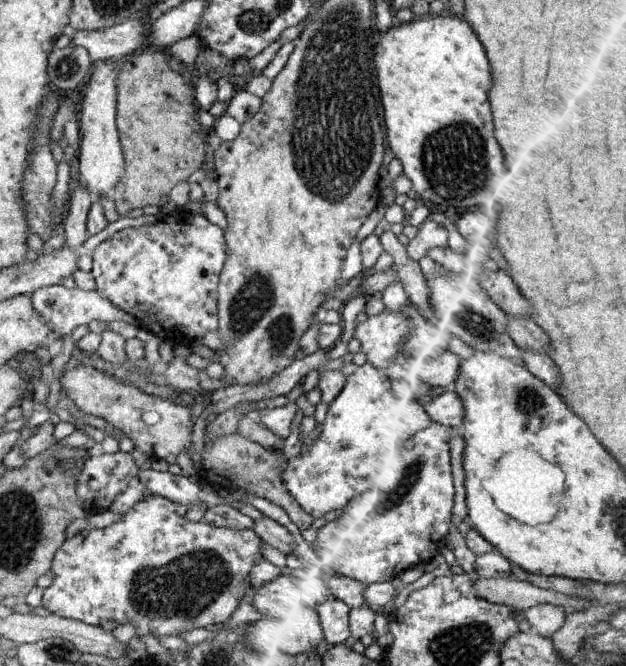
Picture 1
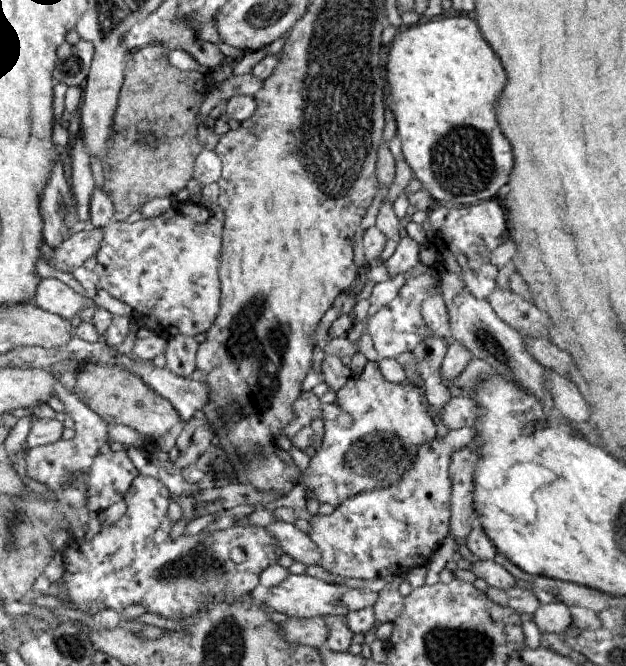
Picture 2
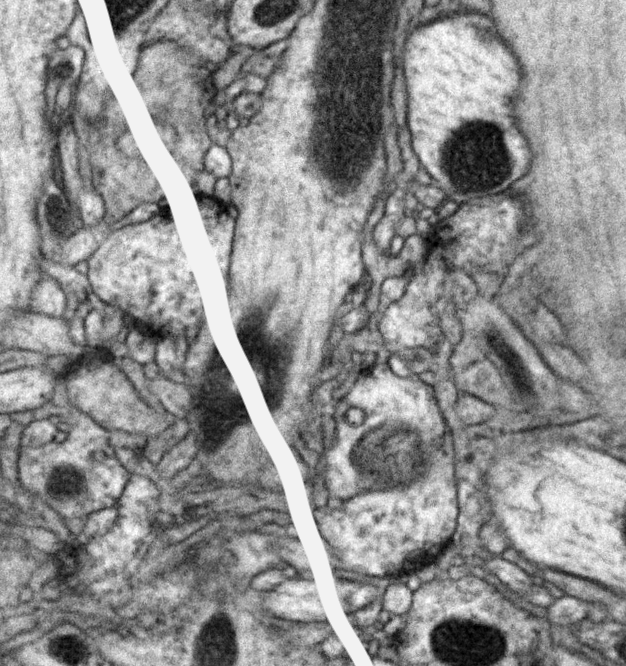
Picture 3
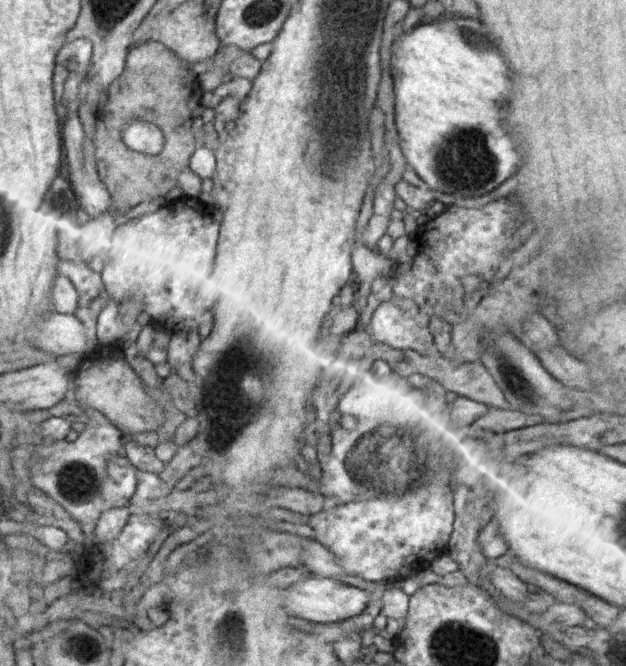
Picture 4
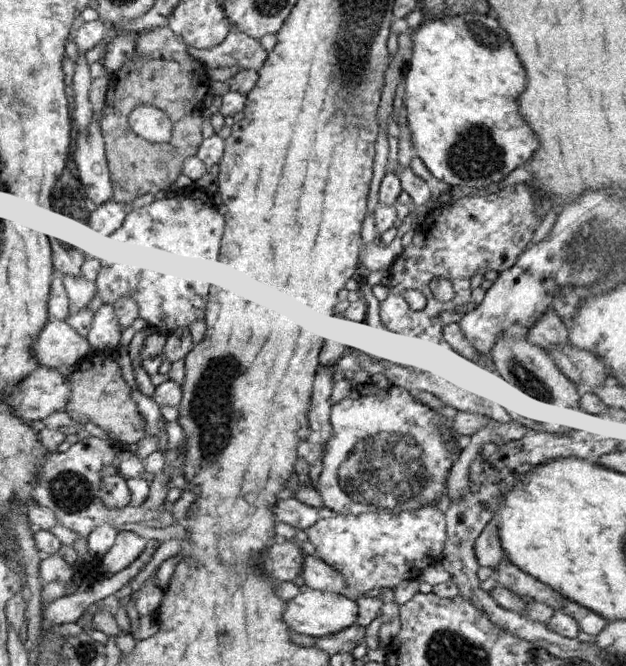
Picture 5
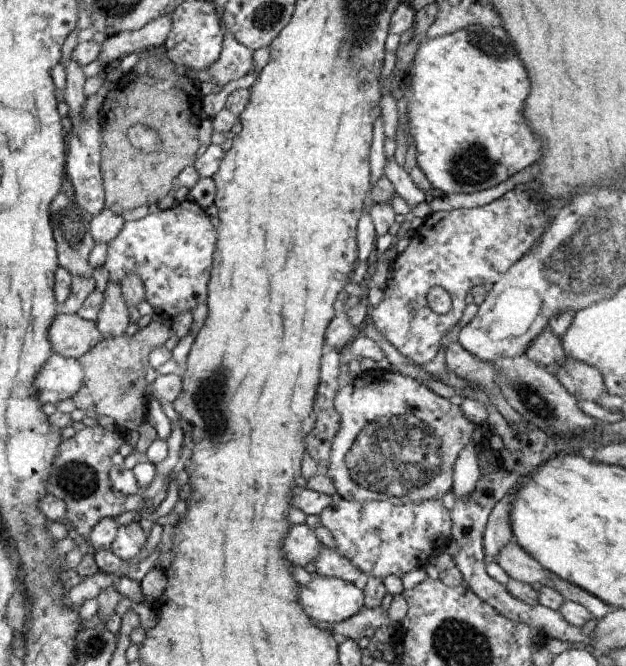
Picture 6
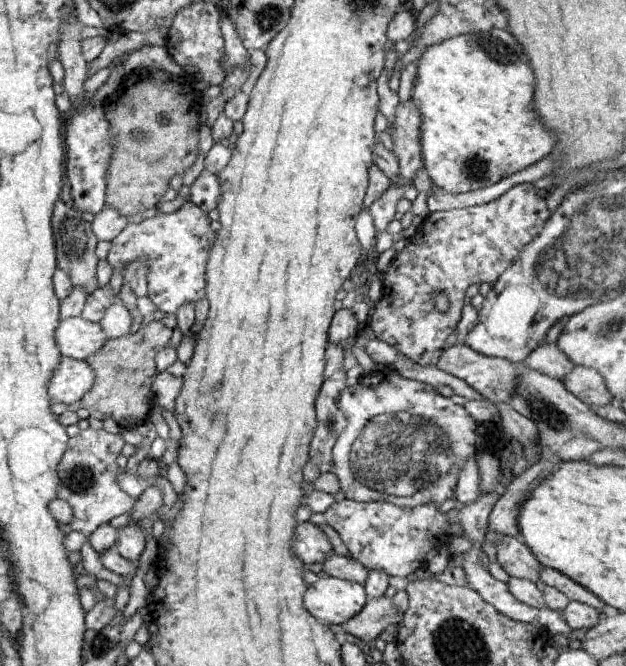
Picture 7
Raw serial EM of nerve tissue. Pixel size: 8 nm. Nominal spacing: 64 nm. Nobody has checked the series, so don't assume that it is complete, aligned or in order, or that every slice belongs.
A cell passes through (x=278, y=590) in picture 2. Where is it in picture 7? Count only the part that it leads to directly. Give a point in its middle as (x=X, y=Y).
(x=334, y=601)

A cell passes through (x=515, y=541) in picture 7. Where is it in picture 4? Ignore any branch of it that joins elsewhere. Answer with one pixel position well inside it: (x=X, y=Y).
(x=566, y=592)

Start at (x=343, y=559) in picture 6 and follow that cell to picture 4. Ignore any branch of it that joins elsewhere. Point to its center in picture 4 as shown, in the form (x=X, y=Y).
(x=318, y=558)

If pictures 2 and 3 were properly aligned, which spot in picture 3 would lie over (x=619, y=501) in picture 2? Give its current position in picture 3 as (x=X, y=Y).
(x=624, y=499)

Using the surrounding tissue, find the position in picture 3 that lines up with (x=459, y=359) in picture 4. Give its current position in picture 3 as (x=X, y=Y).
(x=469, y=358)

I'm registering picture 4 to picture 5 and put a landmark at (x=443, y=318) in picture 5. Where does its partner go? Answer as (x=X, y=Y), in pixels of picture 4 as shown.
(x=435, y=327)

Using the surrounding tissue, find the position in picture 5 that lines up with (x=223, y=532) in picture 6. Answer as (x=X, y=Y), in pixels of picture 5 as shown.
(x=218, y=546)

